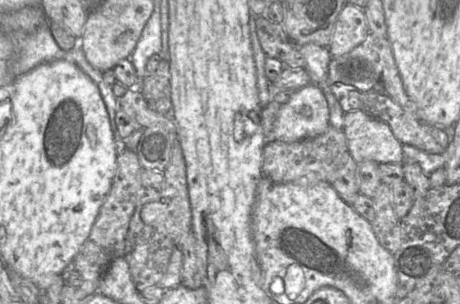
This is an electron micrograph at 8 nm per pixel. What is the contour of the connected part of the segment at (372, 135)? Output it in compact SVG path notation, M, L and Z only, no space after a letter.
M355 110L345 113L343 132L348 151L356 163L402 163L402 143L387 123L368 113Z

